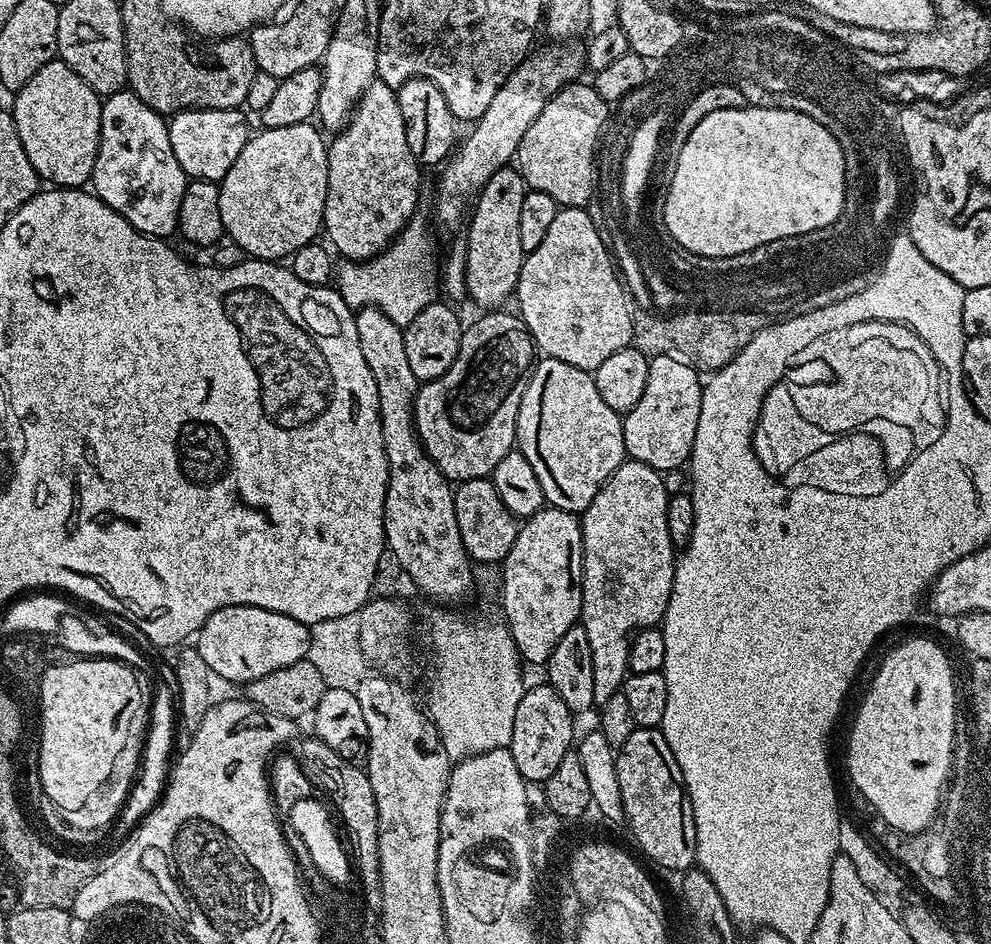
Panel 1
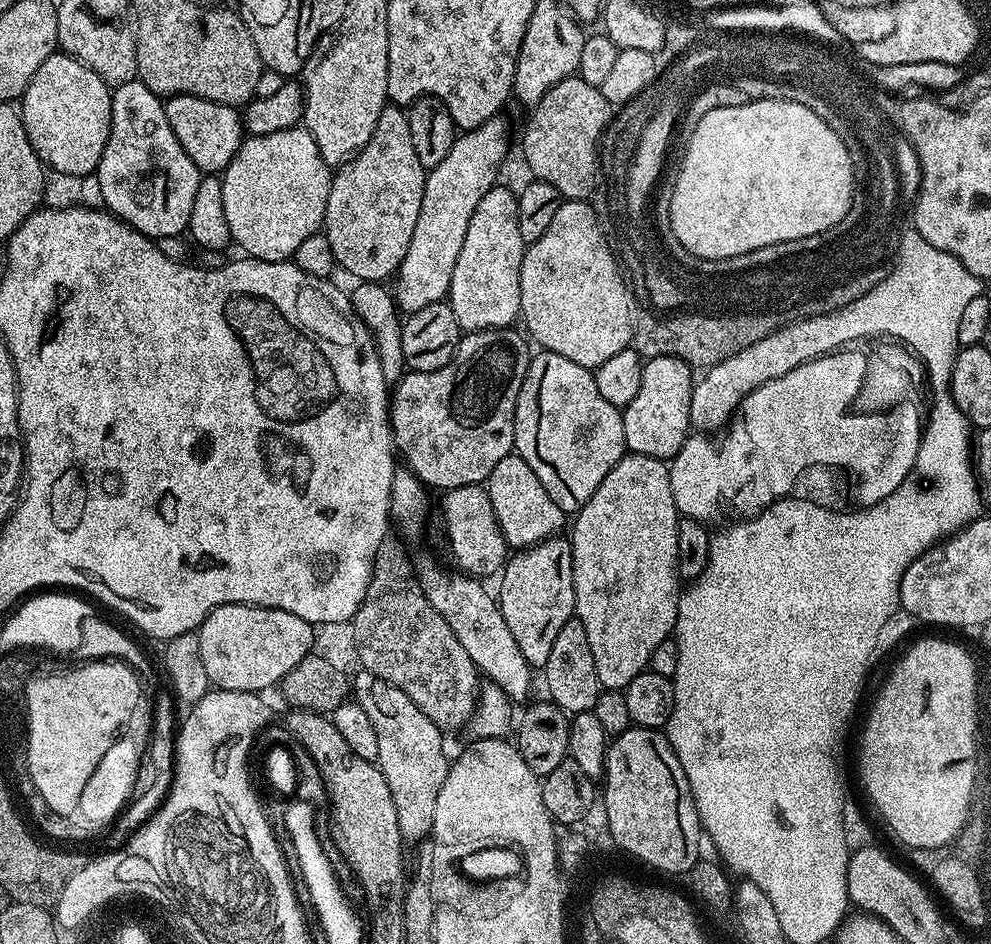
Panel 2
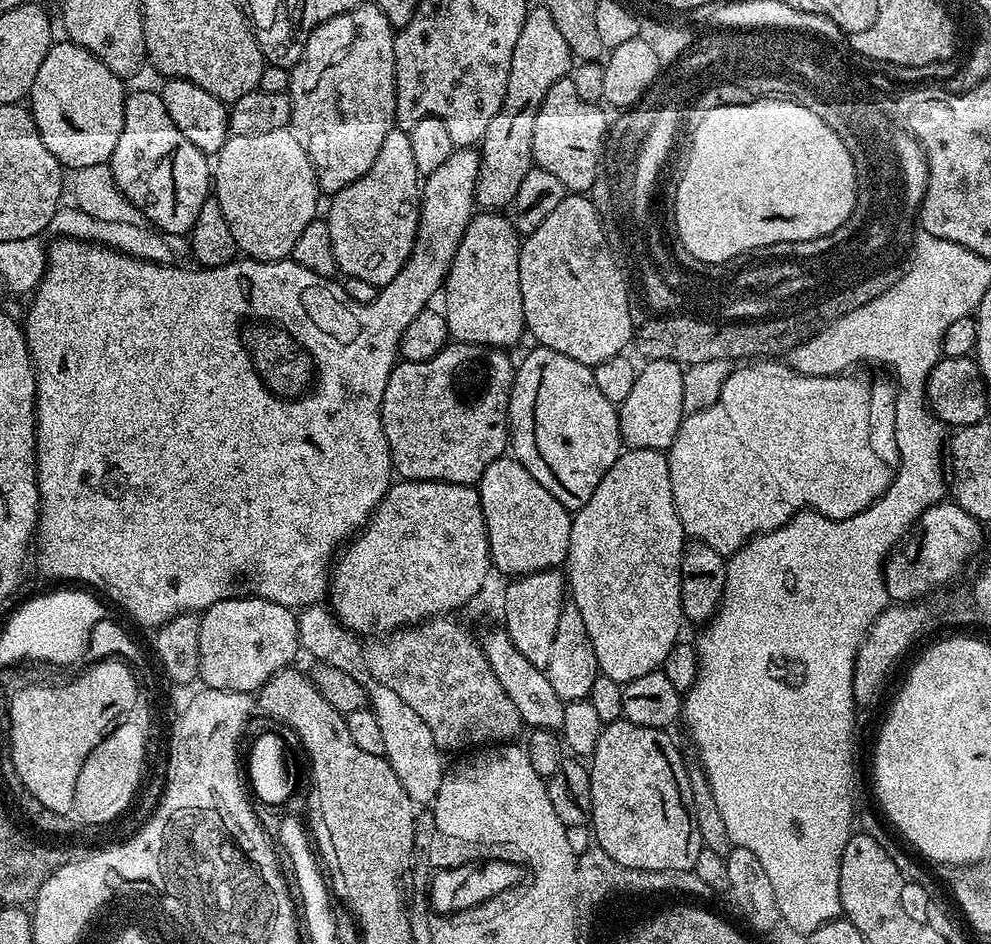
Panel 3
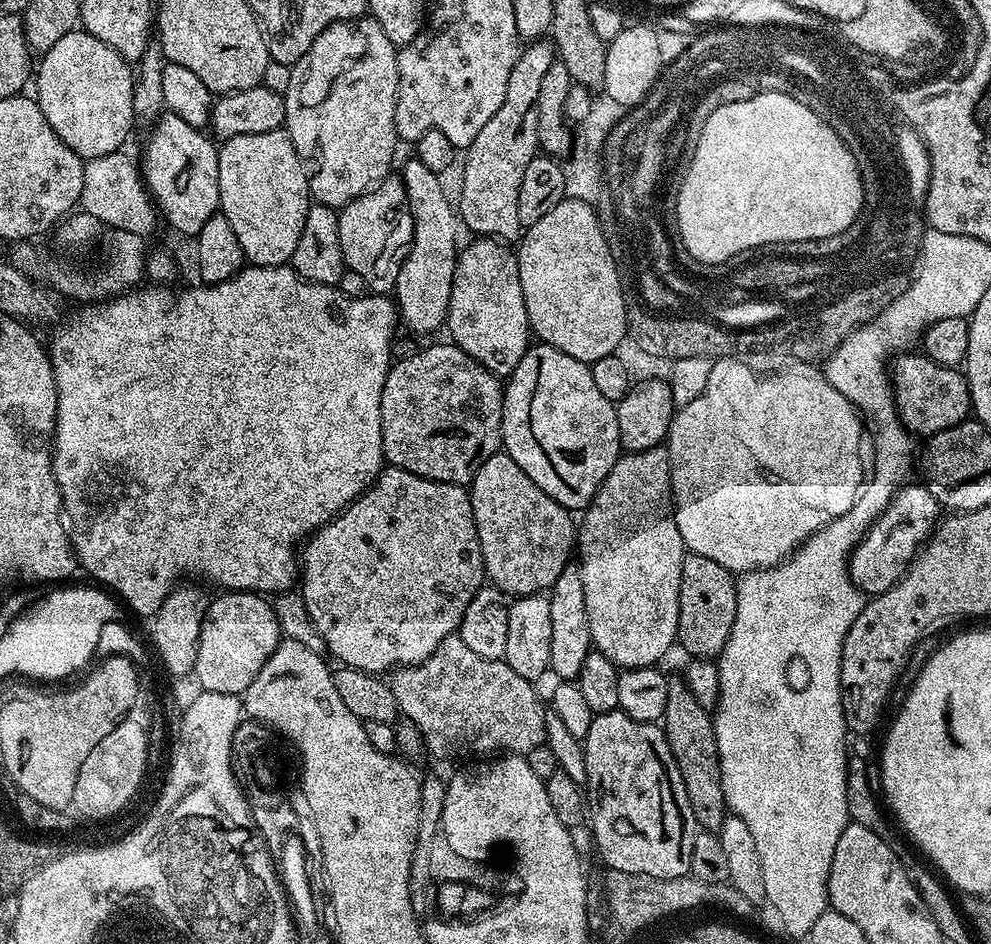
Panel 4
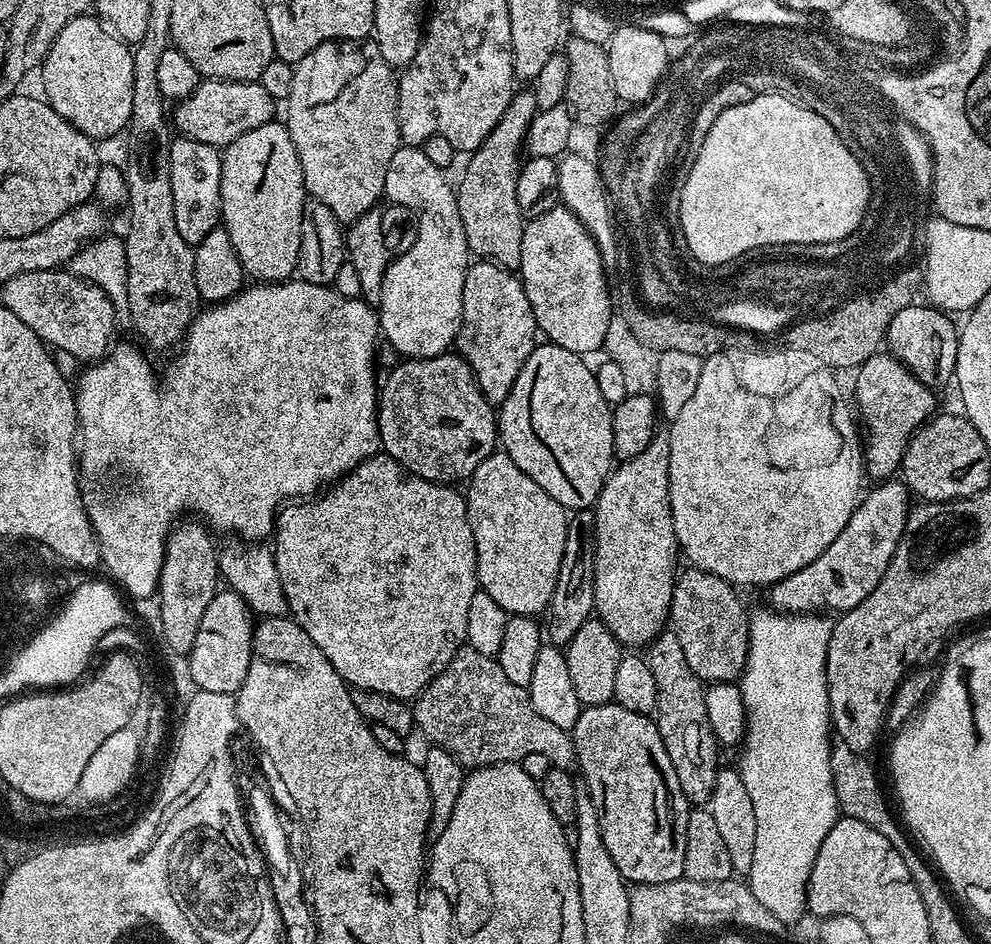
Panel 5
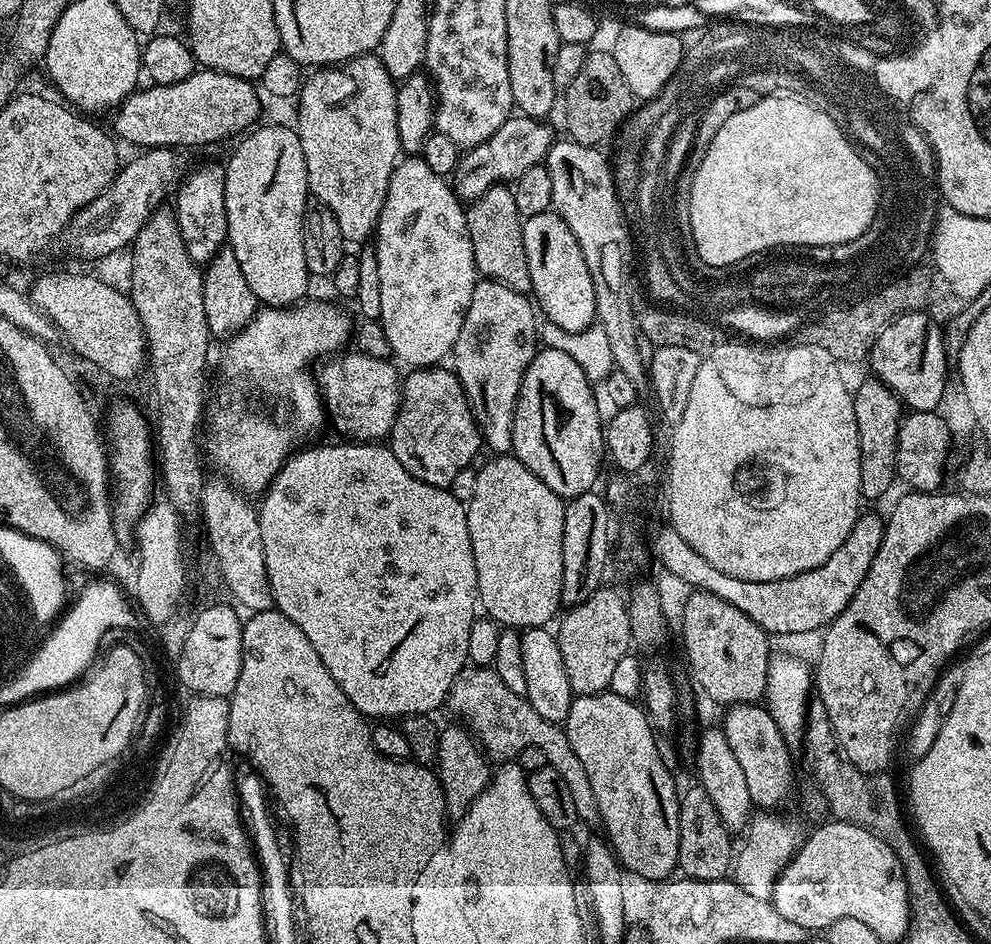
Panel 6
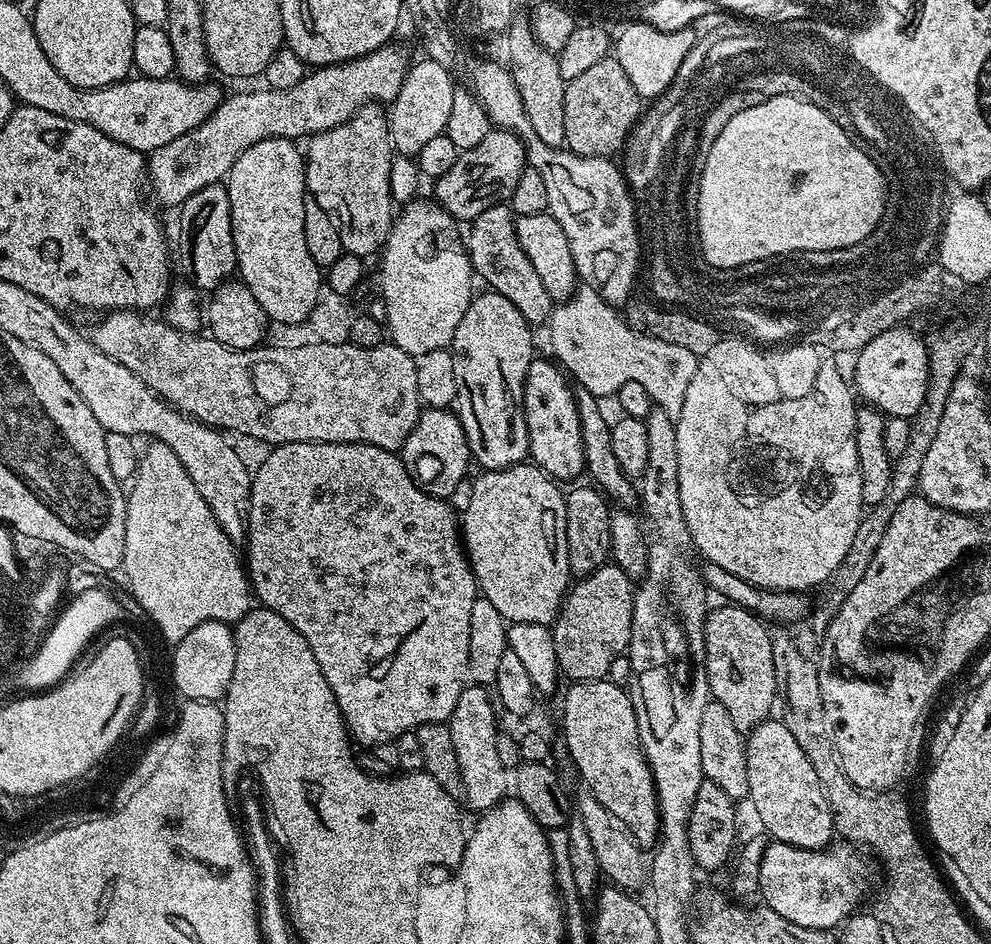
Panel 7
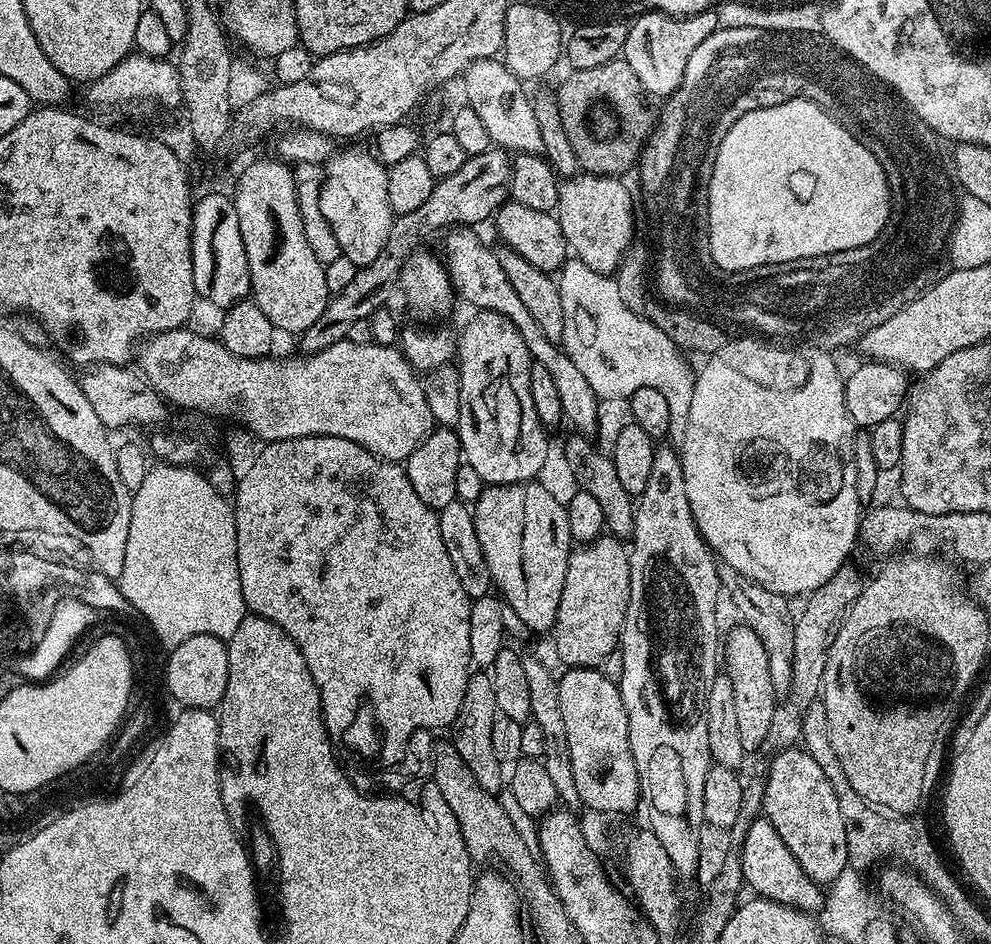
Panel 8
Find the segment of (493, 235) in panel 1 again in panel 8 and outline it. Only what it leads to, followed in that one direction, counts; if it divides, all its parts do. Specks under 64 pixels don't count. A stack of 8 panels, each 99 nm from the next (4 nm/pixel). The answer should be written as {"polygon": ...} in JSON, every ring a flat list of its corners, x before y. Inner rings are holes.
{"polygon":[[477,311,468,320,468,325,458,332,455,359,460,374,461,412,458,425,460,451,465,465,472,467,478,479,489,484,521,484,536,480,544,468,548,456,548,436,545,425,541,424,534,410,534,398,530,398,530,374,533,358,522,342,522,334,502,314]]}

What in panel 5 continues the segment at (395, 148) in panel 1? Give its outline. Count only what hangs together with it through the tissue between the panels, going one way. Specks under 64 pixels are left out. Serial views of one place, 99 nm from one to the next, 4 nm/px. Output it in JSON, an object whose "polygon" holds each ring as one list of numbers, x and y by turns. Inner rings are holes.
{"polygon":[[380,206,372,208,346,228,346,260,354,266,354,270,358,270,358,278,362,278,363,299,369,302,379,301,383,278,392,260,410,250,416,241,415,231,410,230,414,214,409,208,392,206,389,212,383,212,382,209]]}

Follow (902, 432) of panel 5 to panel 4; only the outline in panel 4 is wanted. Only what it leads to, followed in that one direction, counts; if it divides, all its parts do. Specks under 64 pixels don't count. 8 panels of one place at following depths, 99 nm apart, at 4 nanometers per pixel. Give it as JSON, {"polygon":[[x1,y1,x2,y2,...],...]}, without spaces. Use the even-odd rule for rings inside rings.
{"polygon":[[923,354,899,356,895,357,896,365,894,360,890,368,891,385,895,391,896,408,900,414,900,420,913,437,927,438,969,419,972,412,972,395,968,389,968,377,959,367,947,368]]}

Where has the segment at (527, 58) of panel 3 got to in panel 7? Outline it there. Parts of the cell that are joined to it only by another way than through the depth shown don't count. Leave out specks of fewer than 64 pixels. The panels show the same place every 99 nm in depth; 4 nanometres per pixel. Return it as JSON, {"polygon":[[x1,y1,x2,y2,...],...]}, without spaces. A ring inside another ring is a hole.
{"polygon":[[507,203,490,206,478,218,470,222,469,230,466,232,466,247,468,250,469,262,472,264,473,273,479,279,484,279,491,291,502,294,502,298,510,298,514,302,514,307,518,309,518,314,526,318,529,326,547,325,552,316,554,302,543,284,542,278,538,278,538,273,526,258,526,250,518,242,516,233,516,213,512,211]]}

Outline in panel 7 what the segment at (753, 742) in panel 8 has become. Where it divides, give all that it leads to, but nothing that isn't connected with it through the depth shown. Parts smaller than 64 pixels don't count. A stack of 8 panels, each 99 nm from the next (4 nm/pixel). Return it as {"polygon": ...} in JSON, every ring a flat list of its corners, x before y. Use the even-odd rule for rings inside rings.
{"polygon":[[736,605,711,609,704,621,704,661,709,695,726,707,740,732,748,733,771,715,778,685,773,666,773,637,759,617]]}

